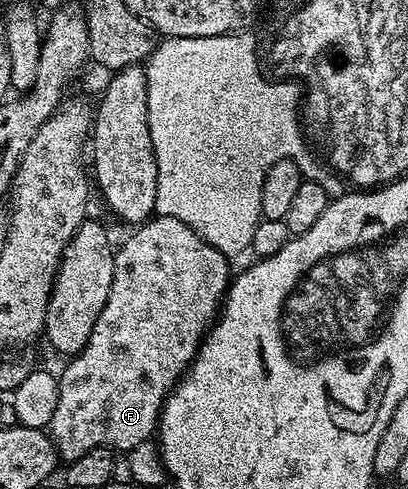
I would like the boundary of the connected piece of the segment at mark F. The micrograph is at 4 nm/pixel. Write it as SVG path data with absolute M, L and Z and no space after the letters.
M155 215L153 218L137 225L134 232L121 245L117 245L114 254L114 273L112 274L112 291L108 294L108 302L104 302L104 310L100 310L100 318L96 318L96 326L92 326L92 334L88 338L88 346L80 350L76 356L69 357L67 366L58 376L58 389L60 390L60 402L56 402L56 414L52 414L52 422L48 429L59 457L69 462L76 458L84 458L88 450L108 448L118 454L126 454L130 449L140 443L149 441L157 433L158 418L162 415L162 405L166 403L167 396L174 391L174 385L182 379L187 368L194 361L194 355L198 347L206 338L212 325L220 315L226 298L226 289L229 288L232 279L230 272L231 261L220 250L216 250L200 234L193 232L180 218L168 218Z

